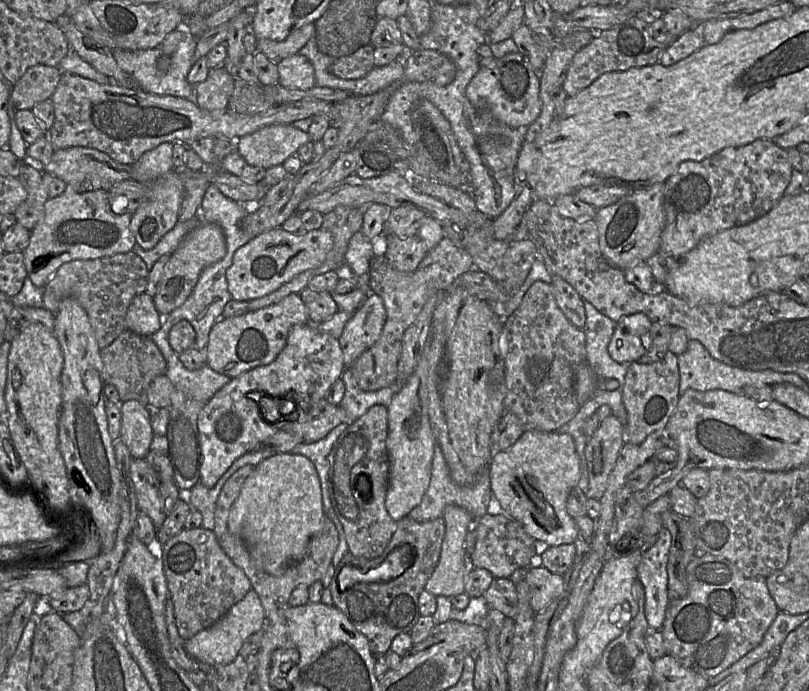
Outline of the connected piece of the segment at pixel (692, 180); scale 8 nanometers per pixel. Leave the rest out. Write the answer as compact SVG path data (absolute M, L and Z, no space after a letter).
M758 139L740 147L726 147L699 162L680 163L664 186L665 224L661 233L659 251L680 259L704 238L746 225L765 215L785 195L785 190L791 181L792 170L787 150L779 147L774 140L768 139Z

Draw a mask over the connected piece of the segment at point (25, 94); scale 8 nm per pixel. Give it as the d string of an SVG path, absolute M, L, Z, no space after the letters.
M38 64L30 67L12 86L11 101L16 110L32 109L52 96L62 71L57 66Z

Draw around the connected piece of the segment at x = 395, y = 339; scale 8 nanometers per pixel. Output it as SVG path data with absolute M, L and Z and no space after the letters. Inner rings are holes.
M443 239L429 251L427 256L413 272L395 270L383 252L378 252L370 263L367 273L367 287L383 300L386 321L376 343L364 351L348 369L357 387L363 391L377 391L384 387L399 384L398 361L401 354L402 339L405 331L415 321L427 299L435 292L449 290L463 274L473 269L471 256L457 247L450 239Z

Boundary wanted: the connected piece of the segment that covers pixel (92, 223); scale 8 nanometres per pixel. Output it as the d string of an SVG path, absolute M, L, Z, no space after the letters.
M67 184L61 195L46 201L44 216L31 231L29 244L23 251L27 275L35 286L43 289L64 263L132 251L137 243L130 228L131 218L130 213L112 211L109 191L98 189L78 193Z

